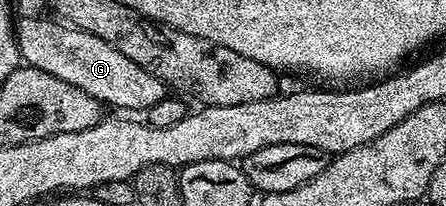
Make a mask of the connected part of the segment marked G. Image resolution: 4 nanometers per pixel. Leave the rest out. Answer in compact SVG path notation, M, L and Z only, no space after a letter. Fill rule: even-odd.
M31 17L16 25L17 45L22 61L28 67L55 74L55 78L63 78L63 82L71 82L71 86L87 90L91 98L108 107L110 104L113 108L146 110L167 96L165 81L155 78L155 74L147 74L143 66L135 66L127 54L119 54L119 50L103 42L103 38L95 38L95 34L87 34L87 30L74 28L60 19L47 19Z

